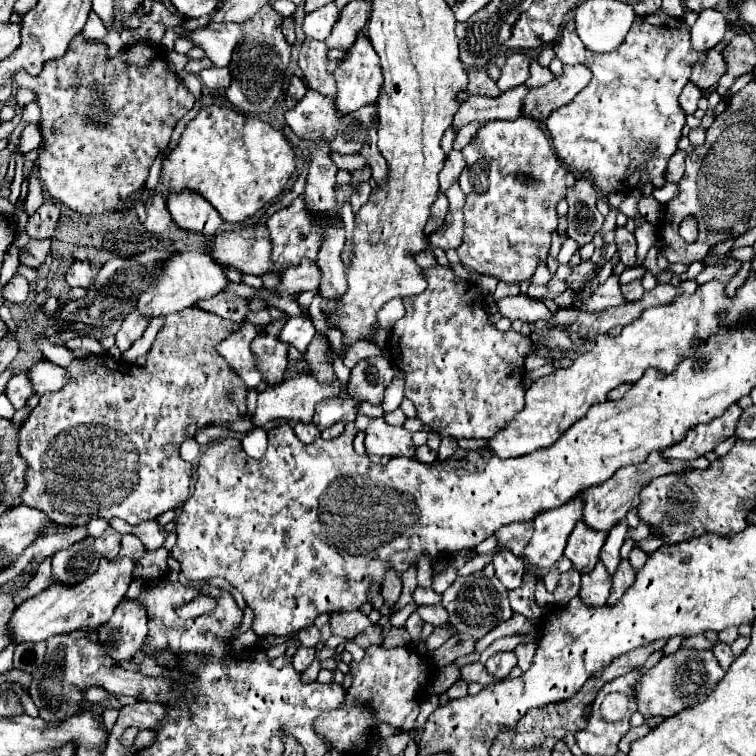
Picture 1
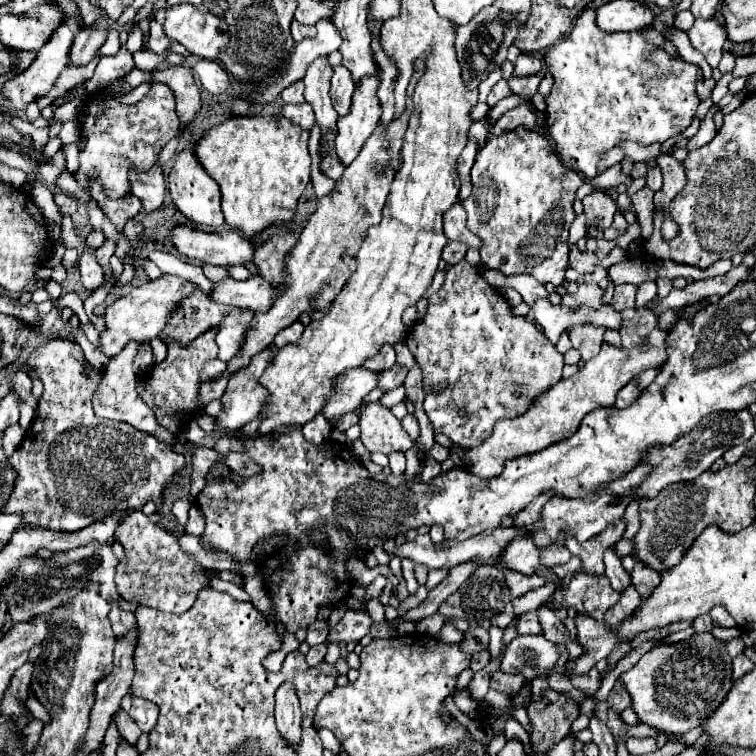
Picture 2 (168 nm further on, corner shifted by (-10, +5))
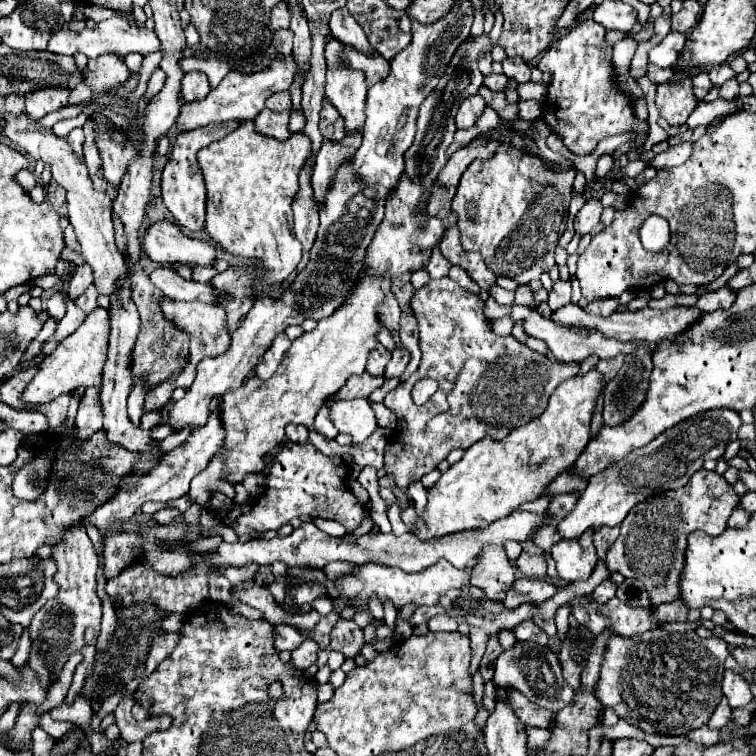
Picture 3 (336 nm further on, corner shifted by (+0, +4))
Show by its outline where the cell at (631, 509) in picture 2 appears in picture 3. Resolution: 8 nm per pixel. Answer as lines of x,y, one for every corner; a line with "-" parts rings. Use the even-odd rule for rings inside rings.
614,526
614,528
598,528
598,532
594,534
594,546
596,546
600,558
606,558
606,550
618,538
618,534
620,534
620,526

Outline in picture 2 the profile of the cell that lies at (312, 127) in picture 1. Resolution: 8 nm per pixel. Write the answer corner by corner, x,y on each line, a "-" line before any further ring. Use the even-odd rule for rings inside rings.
300,103
300,105
282,105
280,107
280,115
286,117
290,123
310,129
314,125
314,115
312,115
312,107
308,107
308,103

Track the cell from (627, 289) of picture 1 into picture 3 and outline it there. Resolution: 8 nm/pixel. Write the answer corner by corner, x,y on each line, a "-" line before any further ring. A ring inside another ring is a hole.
610,298
610,300
598,300
598,302
588,304
586,312
600,314
600,316
610,316
612,312
616,312
616,308
618,308
618,298

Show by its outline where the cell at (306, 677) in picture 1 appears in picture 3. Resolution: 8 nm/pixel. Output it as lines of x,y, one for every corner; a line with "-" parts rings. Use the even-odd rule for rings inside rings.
340,620
332,628
332,642
330,642
332,650
342,652
346,658
354,658
362,646
364,646
362,628
356,626
352,620

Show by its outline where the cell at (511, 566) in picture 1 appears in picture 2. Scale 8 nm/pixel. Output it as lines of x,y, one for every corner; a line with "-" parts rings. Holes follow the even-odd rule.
504,571
504,575
506,575
506,585
512,597
520,597
532,589
546,585
546,577
540,577
540,575
526,577
526,575
516,575
516,571

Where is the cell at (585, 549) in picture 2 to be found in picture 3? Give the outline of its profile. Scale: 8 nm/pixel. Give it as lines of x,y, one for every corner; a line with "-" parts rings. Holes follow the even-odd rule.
584,532
578,540
562,540
552,546
552,558
556,560
558,576
564,582
576,582
576,580
588,580
592,574
598,556
596,548
592,544
594,532

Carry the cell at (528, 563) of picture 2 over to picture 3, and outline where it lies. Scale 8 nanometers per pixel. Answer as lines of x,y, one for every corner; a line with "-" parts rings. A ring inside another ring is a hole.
502,546
484,548
478,554
478,564
470,572
470,584
482,588
490,600
504,600
514,580
516,568

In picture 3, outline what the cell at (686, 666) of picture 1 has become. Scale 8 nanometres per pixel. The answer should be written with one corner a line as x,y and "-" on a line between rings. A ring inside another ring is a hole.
656,628
634,638
612,636
606,646
596,696
622,720
644,732
688,734
704,726
722,700
726,656
728,644
722,638
700,638
694,630
668,634

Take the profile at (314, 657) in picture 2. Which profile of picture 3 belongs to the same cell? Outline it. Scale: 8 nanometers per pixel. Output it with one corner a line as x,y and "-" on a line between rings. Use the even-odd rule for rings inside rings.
306,638
302,642
302,646
298,646
292,652
292,662
298,670
306,670
308,666
312,666
316,662
316,654
318,654
318,644
312,638

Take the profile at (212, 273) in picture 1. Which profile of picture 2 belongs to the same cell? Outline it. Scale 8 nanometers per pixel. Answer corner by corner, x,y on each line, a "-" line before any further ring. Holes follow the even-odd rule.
162,275
156,281
148,281
146,285
132,289
126,297
116,299
110,307
106,307
104,311
104,325
106,331
100,333
100,345
98,349
106,355
106,357
116,357
124,345
128,341
138,341
142,343
144,339
154,339
162,329
164,323
168,321
168,315
172,315
172,311
176,311
178,301
188,297
196,287
182,279
182,277
174,277
174,275

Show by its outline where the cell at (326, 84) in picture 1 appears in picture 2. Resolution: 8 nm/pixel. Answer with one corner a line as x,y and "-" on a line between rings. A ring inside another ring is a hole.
336,65
334,67
334,77
332,77
332,87
330,87
330,97
332,97
332,105
338,113
338,117
344,117
344,115
350,113
352,93
354,93
352,75
348,75
346,67

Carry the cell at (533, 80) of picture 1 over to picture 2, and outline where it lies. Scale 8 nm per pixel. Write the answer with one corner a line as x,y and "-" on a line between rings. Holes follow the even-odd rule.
542,73
534,75
534,77
532,75
530,77
510,77
508,83
510,83
512,93
522,95
522,97
532,97
538,91
540,79
542,79

